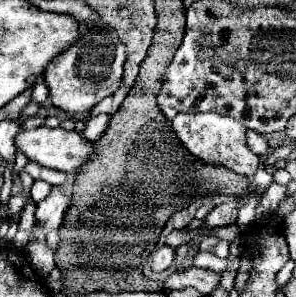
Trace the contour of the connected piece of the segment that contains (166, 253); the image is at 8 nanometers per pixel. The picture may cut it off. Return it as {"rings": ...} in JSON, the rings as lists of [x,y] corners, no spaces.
{"rings":[[[167,245],[157,249],[155,255],[153,255],[153,271],[161,273],[161,271],[169,269],[171,263],[173,263],[173,255],[175,255],[175,251],[171,247],[167,247]]]}

